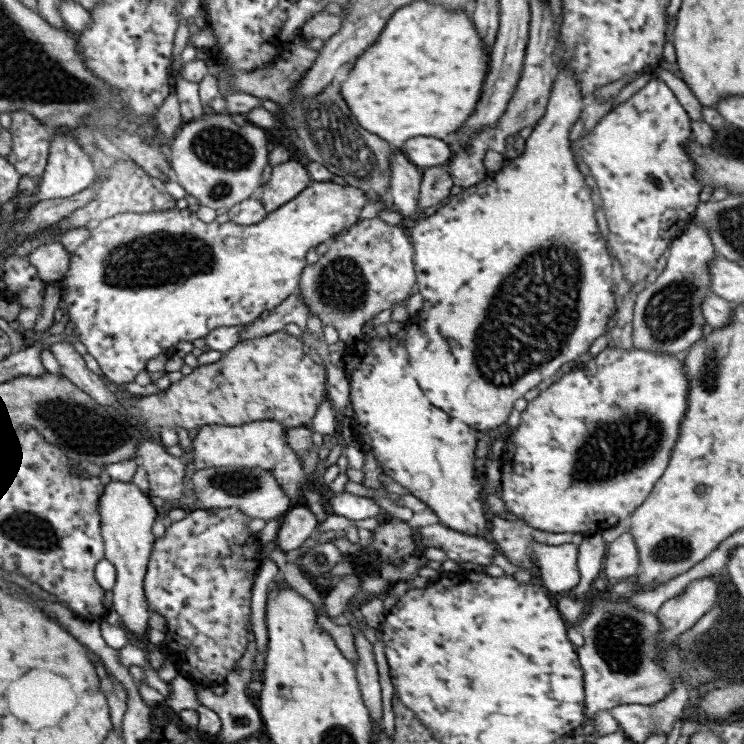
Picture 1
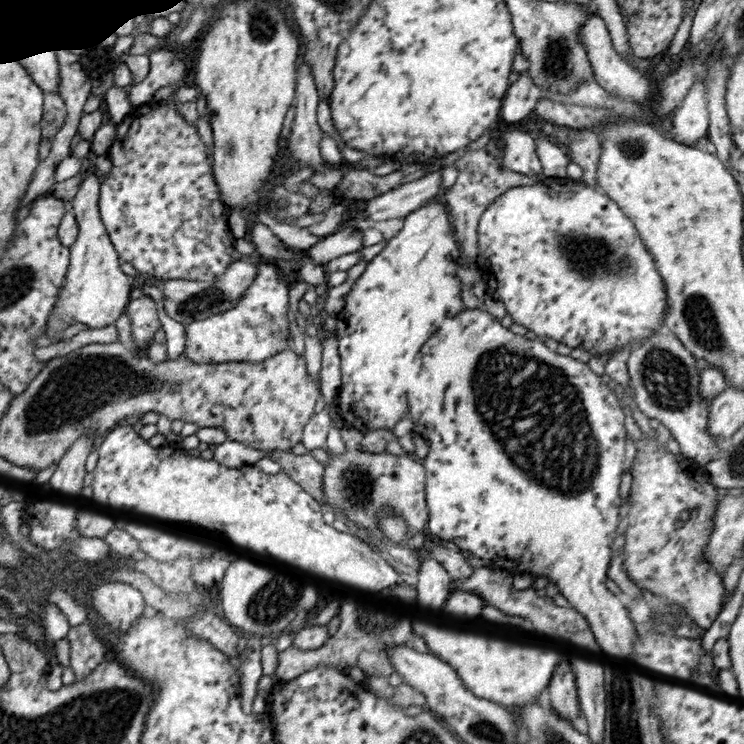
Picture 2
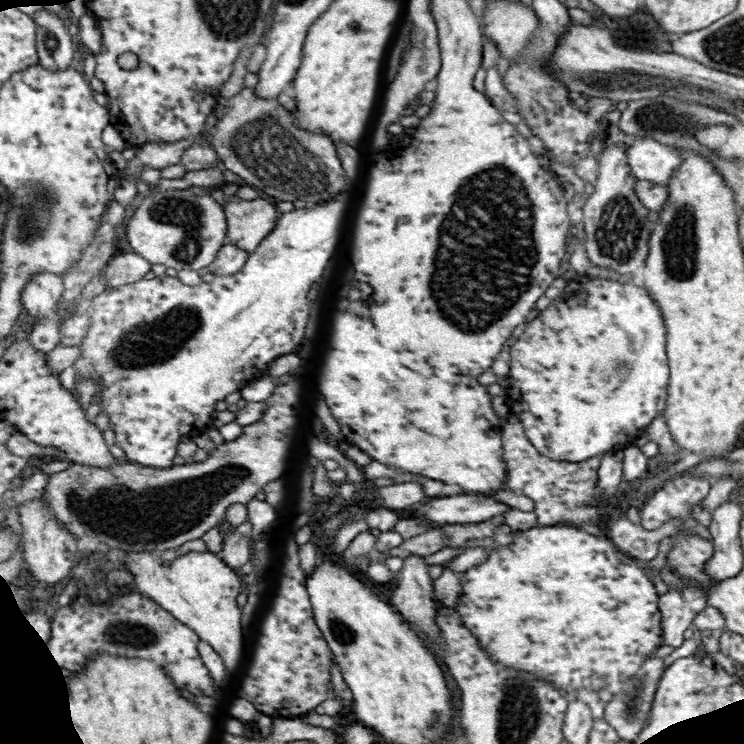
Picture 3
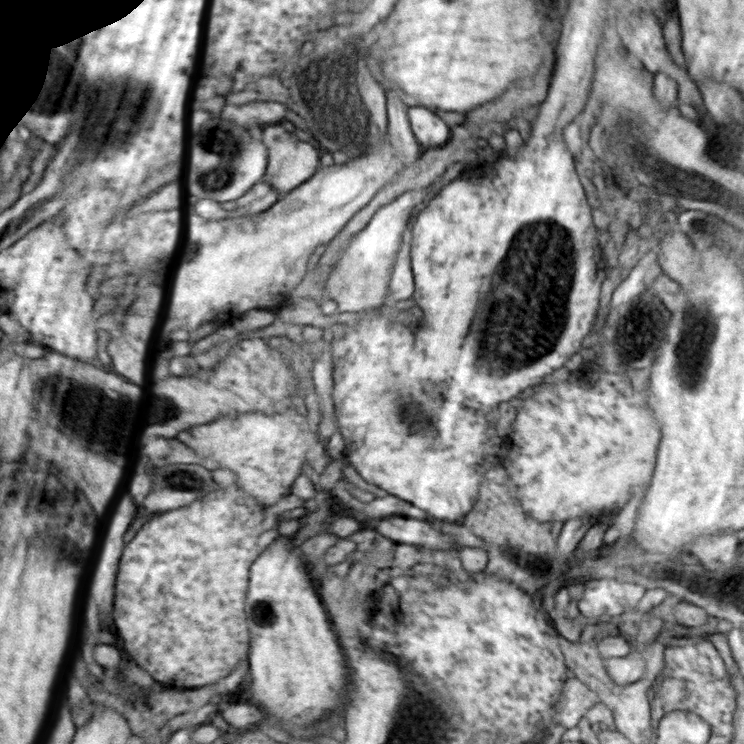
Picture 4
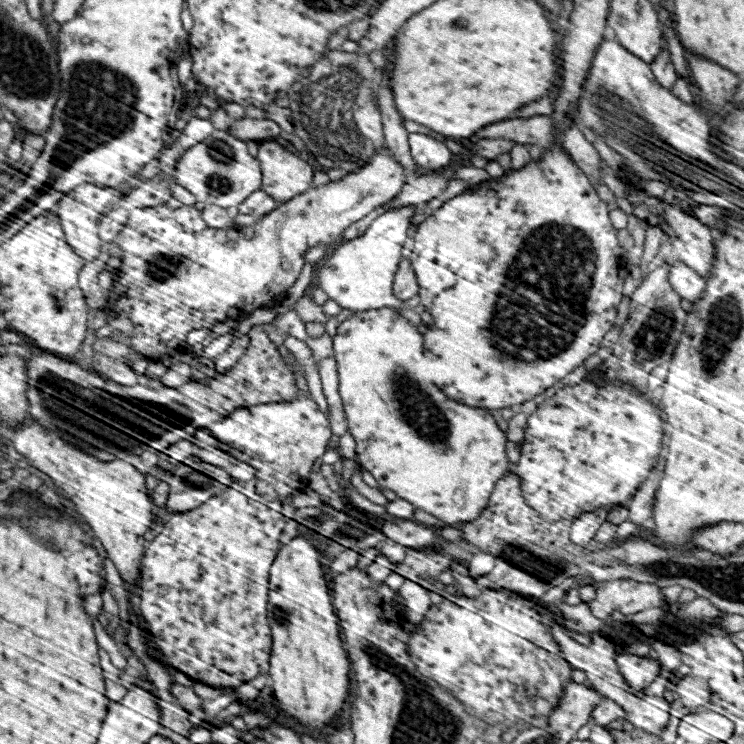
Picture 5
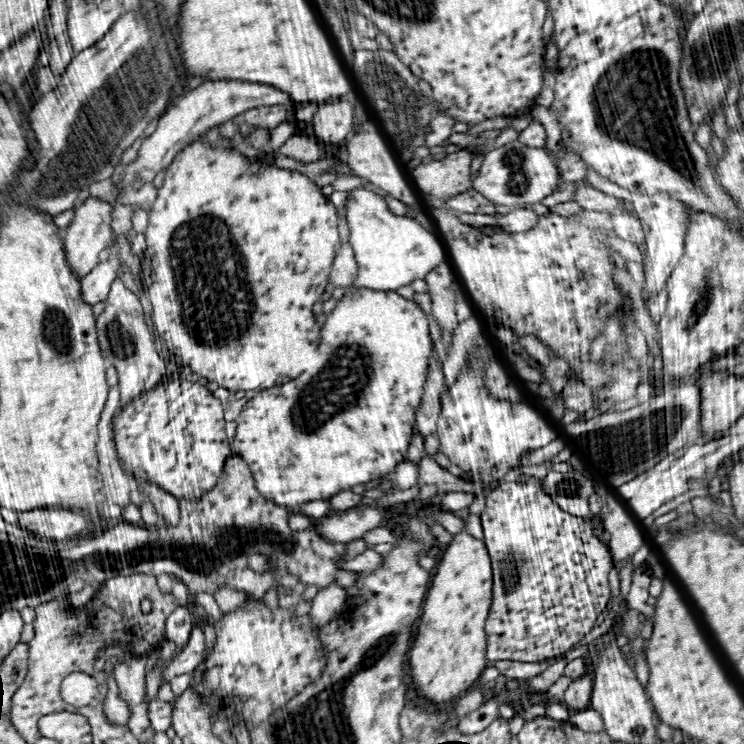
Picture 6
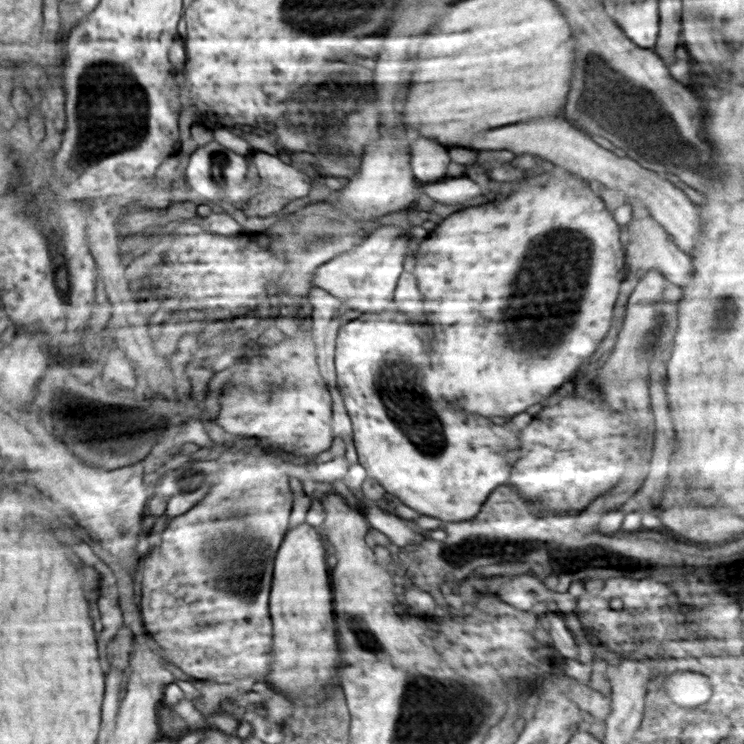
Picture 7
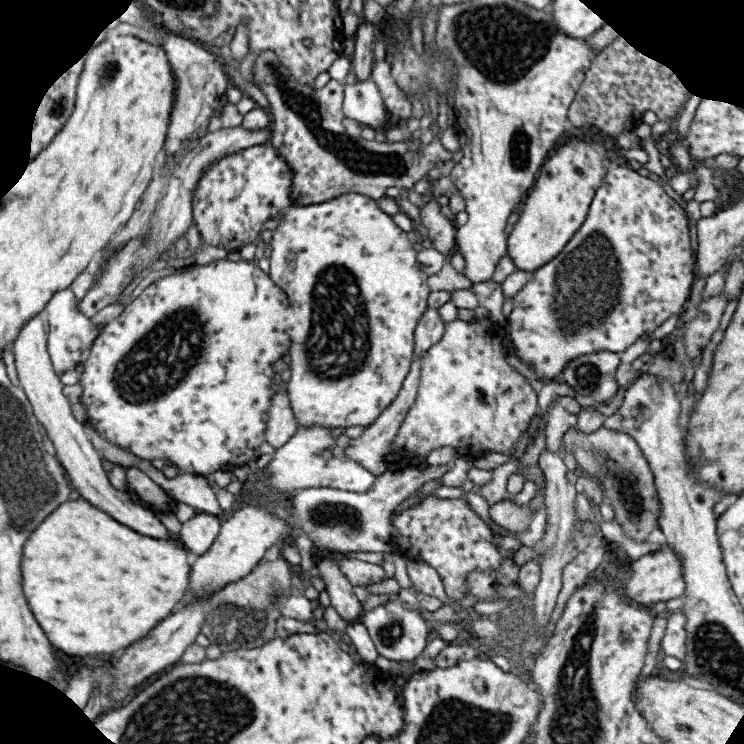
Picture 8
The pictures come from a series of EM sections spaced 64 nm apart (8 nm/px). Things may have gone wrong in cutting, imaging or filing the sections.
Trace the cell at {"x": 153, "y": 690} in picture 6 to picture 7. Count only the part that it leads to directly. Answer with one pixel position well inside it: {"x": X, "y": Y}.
{"x": 563, "y": 641}

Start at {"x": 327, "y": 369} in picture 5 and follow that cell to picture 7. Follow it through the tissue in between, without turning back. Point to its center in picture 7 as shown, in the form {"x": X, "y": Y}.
{"x": 341, "y": 425}

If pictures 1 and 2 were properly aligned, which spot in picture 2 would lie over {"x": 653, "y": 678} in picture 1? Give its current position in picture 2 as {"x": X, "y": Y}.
{"x": 585, "y": 20}

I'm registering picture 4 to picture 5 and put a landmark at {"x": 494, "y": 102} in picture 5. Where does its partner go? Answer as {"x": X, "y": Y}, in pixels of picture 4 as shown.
{"x": 492, "y": 79}

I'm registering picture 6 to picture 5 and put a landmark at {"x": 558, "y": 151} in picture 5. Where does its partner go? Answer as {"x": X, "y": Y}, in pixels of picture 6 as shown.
{"x": 190, "y": 130}

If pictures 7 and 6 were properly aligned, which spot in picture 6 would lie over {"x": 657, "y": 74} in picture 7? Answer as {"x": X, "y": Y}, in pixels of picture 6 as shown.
{"x": 72, "y": 80}

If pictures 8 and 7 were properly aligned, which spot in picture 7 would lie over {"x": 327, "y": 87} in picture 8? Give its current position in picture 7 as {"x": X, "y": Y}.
{"x": 566, "y": 583}

